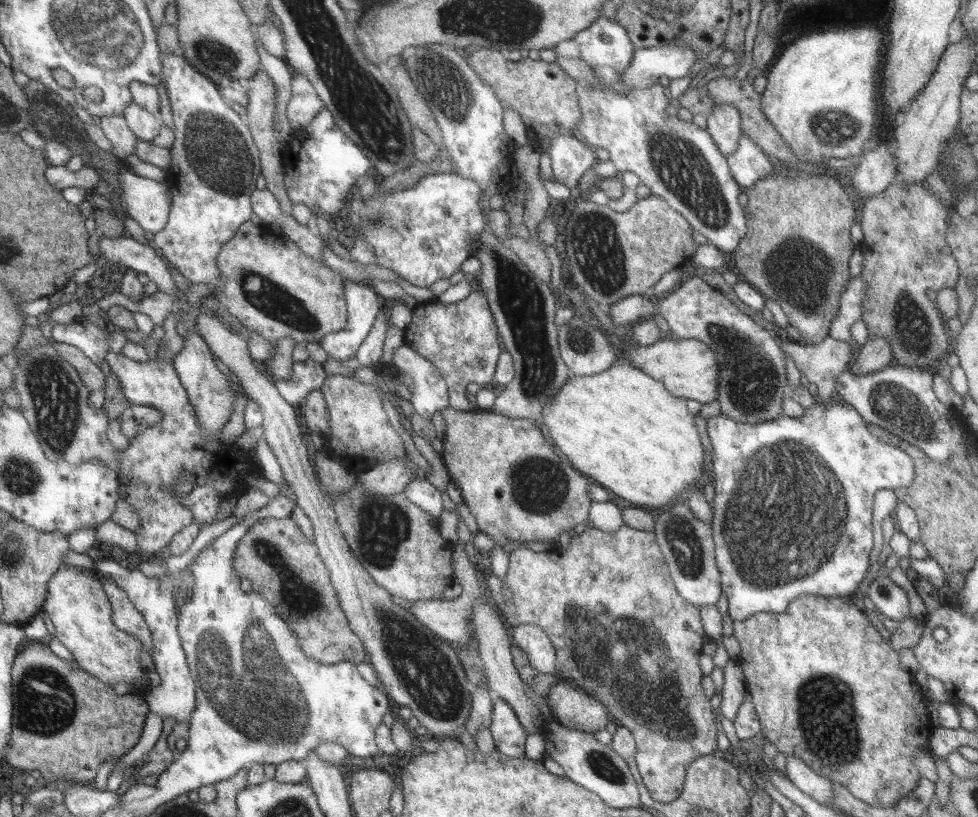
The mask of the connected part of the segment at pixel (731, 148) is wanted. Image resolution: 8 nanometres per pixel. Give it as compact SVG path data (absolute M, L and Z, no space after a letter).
M720 104L706 118L707 131L714 137L719 152L726 157L736 152L742 135L740 111L732 104Z

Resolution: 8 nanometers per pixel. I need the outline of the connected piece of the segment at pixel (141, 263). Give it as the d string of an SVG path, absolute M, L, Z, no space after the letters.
M133 237L101 238L99 249L103 263L111 260L119 266L127 266L136 272L149 276L159 290L166 294L179 296L183 293L170 275L170 265L158 250L148 244L141 244Z

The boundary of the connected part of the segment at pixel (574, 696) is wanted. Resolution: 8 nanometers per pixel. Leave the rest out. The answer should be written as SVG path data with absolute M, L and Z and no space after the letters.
M574 681L557 682L548 693L547 699L556 719L571 728L584 732L598 732L610 722L606 705L590 693L584 692Z

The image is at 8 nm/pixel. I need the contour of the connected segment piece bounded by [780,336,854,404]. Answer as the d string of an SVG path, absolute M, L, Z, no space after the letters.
M826 336L822 342L818 344L808 344L796 340L787 340L780 342L780 348L785 353L785 356L790 356L800 371L806 377L809 383L815 384L818 388L817 398L828 404L835 396L837 379L842 372L848 370L850 363L853 360L851 344L838 341L830 336Z

